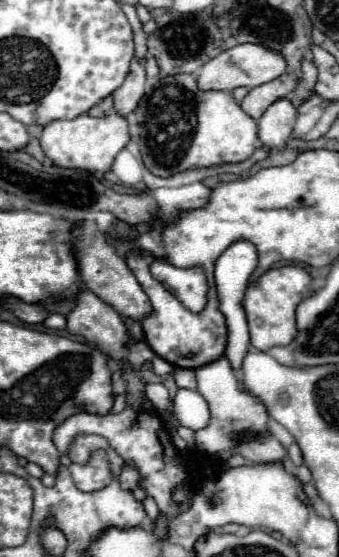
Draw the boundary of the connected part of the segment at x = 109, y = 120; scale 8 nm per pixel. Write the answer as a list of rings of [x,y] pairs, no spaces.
[[[83,114],[83,116],[77,116],[75,120],[55,120],[47,124],[43,128],[39,142],[45,156],[51,158],[55,166],[105,174],[111,170],[115,156],[127,146],[129,128],[127,128],[127,120],[117,114],[111,114],[105,118],[93,118],[89,114]]]

